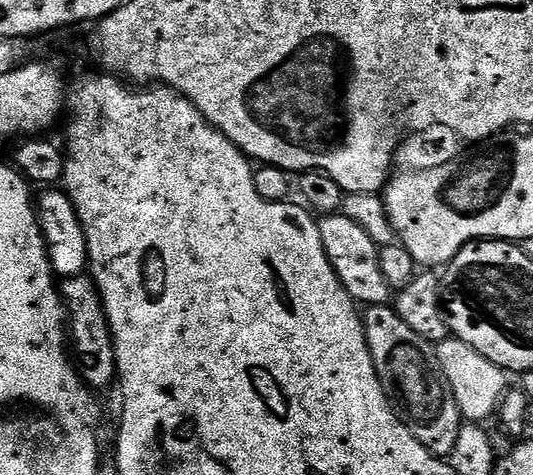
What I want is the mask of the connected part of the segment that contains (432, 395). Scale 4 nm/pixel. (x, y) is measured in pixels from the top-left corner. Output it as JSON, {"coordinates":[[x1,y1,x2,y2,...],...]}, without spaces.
{"coordinates":[[374,304,363,312,365,337,375,362,375,370,389,402,397,410,406,426,427,446,432,456,449,458,455,449,456,439,463,425,463,417,453,397,451,386,445,381,443,370,430,341,415,334,403,318,399,318,396,307,389,304]]}

